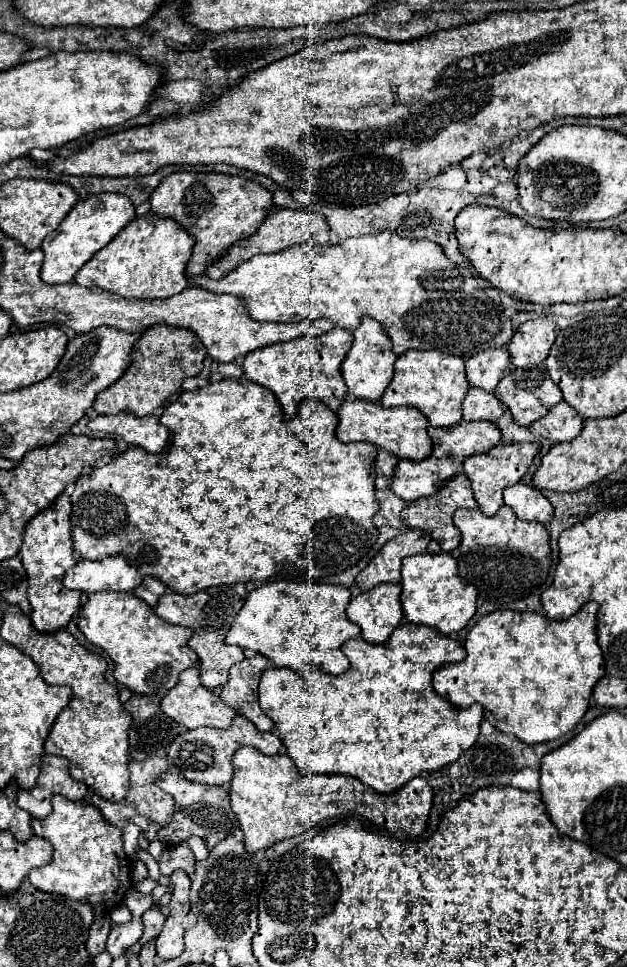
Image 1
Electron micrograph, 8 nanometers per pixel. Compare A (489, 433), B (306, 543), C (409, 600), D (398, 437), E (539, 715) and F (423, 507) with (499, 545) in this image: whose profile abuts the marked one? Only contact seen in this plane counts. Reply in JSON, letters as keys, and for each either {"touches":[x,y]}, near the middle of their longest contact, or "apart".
{"A":"apart","B":"apart","C":{"touches":[467,582]},"D":"apart","E":{"touches":[496,609]},"F":{"touches":[458,527]}}

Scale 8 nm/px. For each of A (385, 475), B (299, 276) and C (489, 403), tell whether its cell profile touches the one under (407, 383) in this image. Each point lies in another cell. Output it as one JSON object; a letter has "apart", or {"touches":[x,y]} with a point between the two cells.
{"A":"apart","B":{"touches":[433,349]},"C":{"touches":[462,403]}}

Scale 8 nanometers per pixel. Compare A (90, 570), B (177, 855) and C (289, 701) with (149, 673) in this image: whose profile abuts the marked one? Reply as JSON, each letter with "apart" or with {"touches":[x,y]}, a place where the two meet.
{"A":{"touches":[111,590]},"B":"apart","C":"apart"}

